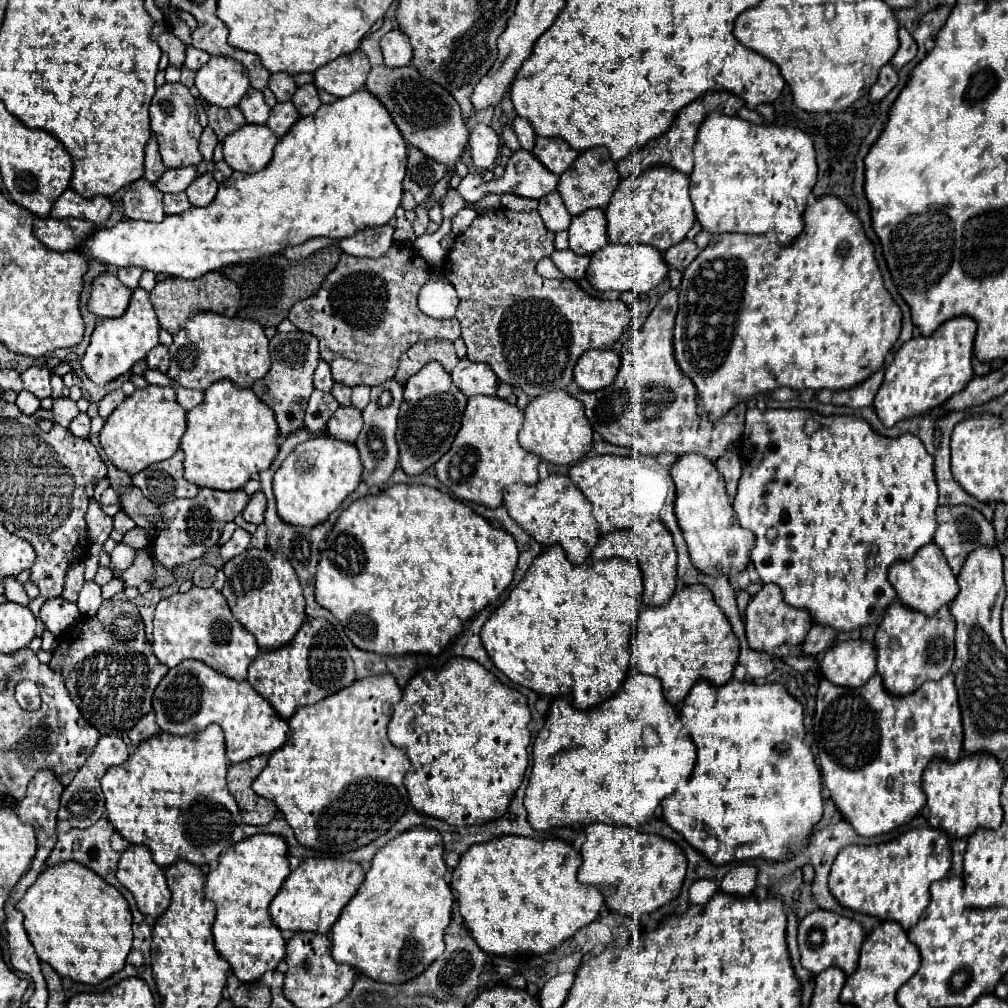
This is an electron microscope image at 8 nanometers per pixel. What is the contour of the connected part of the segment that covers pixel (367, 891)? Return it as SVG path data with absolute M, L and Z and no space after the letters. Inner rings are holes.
M411 829L397 835L375 853L363 885L331 929L331 955L337 963L347 963L361 975L379 983L407 983L421 975L445 951L443 935L455 897L445 877L447 865L443 861L443 851L445 847L437 831Z

